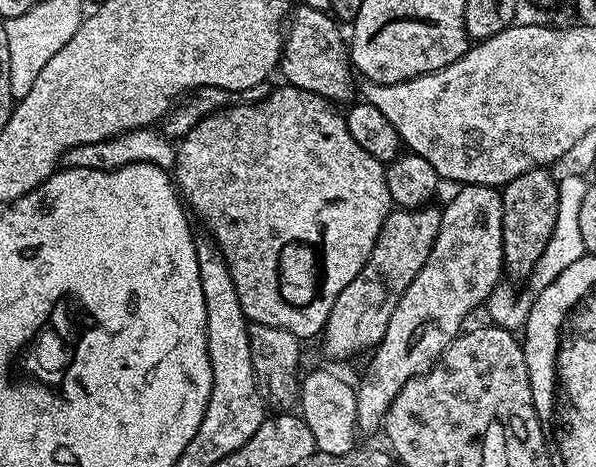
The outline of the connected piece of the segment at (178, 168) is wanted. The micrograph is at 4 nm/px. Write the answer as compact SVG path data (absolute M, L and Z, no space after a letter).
M283 83L272 88L271 93L260 101L247 101L238 105L232 103L225 109L219 109L198 121L178 142L173 166L173 180L181 194L182 200L189 206L190 212L203 220L206 232L215 246L223 252L225 263L229 267L229 275L233 277L233 287L237 291L237 299L241 299L241 311L248 322L256 325L272 325L282 327L300 339L318 338L322 334L325 323L329 319L329 311L333 311L333 303L349 283L365 267L369 255L375 246L377 235L385 223L385 219L393 212L389 187L385 183L387 174L384 162L373 159L365 147L357 144L357 139L349 135L346 116L338 113L336 106L313 91L305 91L301 87Z

